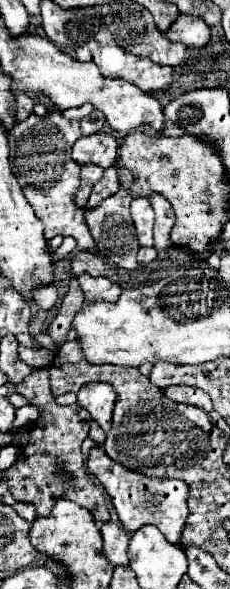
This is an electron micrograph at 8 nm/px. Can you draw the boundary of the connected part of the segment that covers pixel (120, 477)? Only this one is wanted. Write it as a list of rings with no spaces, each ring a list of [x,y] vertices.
[[[94,445],[90,449],[90,455],[86,459],[86,467],[88,471],[104,485],[106,493],[110,495],[110,501],[120,517],[120,523],[124,525],[124,529],[128,531],[136,531],[140,525],[156,525],[164,537],[178,545],[180,543],[180,533],[182,533],[182,525],[188,517],[188,505],[186,505],[186,497],[188,497],[188,485],[184,485],[184,481],[178,479],[152,479],[152,477],[142,477],[142,473],[130,471],[122,465],[118,465],[116,461],[112,461],[102,445]]]

